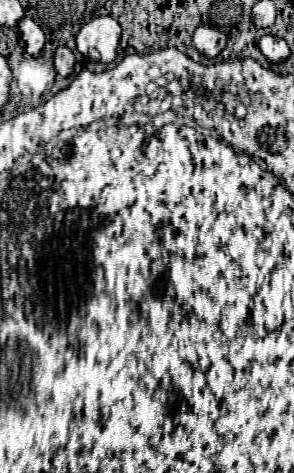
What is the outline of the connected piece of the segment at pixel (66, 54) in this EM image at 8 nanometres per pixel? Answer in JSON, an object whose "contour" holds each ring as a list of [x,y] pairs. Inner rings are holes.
{"contour":[[[59,45],[59,47],[55,49],[53,63],[55,63],[55,71],[57,71],[61,77],[67,77],[67,75],[71,75],[71,71],[73,71],[75,57],[73,57],[73,53],[71,53],[65,45]]]}

